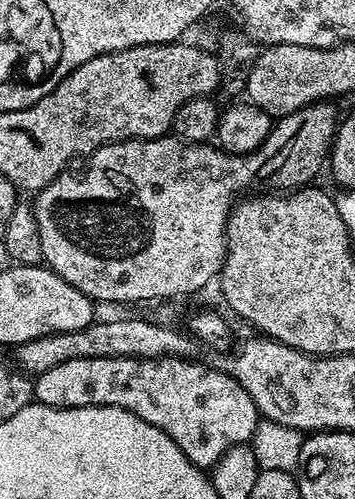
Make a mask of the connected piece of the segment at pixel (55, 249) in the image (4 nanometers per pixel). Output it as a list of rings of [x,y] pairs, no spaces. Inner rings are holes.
[[[318,101],[316,103],[310,103],[307,107],[300,107],[295,113],[290,115],[282,115],[273,124],[273,128],[269,131],[268,137],[263,141],[263,145],[258,151],[253,151],[250,155],[231,155],[227,151],[222,151],[220,146],[206,145],[204,143],[186,143],[176,137],[162,137],[160,139],[125,139],[121,143],[108,143],[103,145],[97,151],[94,151],[92,155],[88,156],[87,161],[82,162],[80,165],[70,166],[68,169],[61,172],[60,175],[56,175],[52,181],[46,185],[41,191],[36,192],[35,198],[32,200],[33,212],[35,213],[35,221],[39,225],[39,241],[43,245],[43,263],[48,267],[50,271],[53,271],[59,277],[63,277],[63,281],[67,281],[71,285],[75,285],[75,289],[79,289],[79,293],[83,293],[87,298],[101,303],[141,303],[144,299],[173,299],[176,295],[193,295],[196,291],[201,291],[209,282],[216,280],[221,273],[221,266],[225,260],[225,226],[229,220],[229,212],[233,210],[235,206],[235,200],[238,197],[244,196],[248,187],[253,187],[256,183],[262,183],[265,189],[268,189],[273,193],[289,193],[294,189],[300,189],[306,185],[312,184],[313,179],[321,171],[321,166],[326,166],[327,156],[330,154],[333,146],[333,137],[339,126],[339,114],[333,108],[334,104],[329,101]]]

